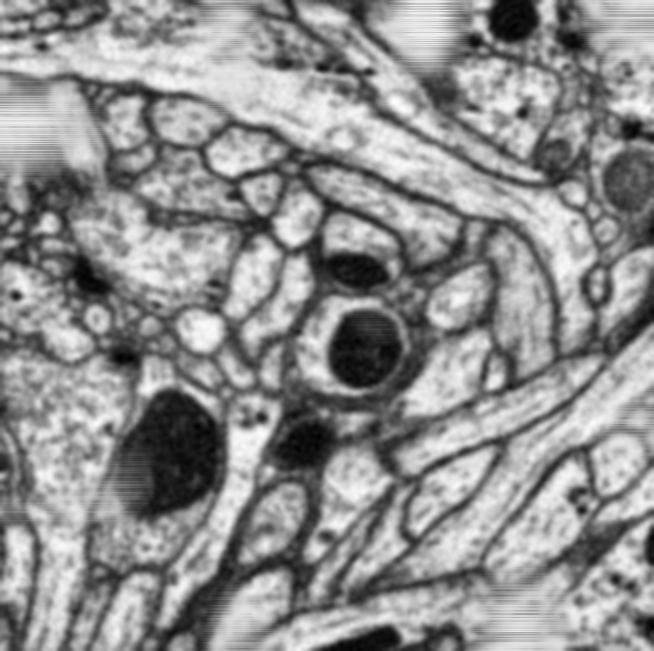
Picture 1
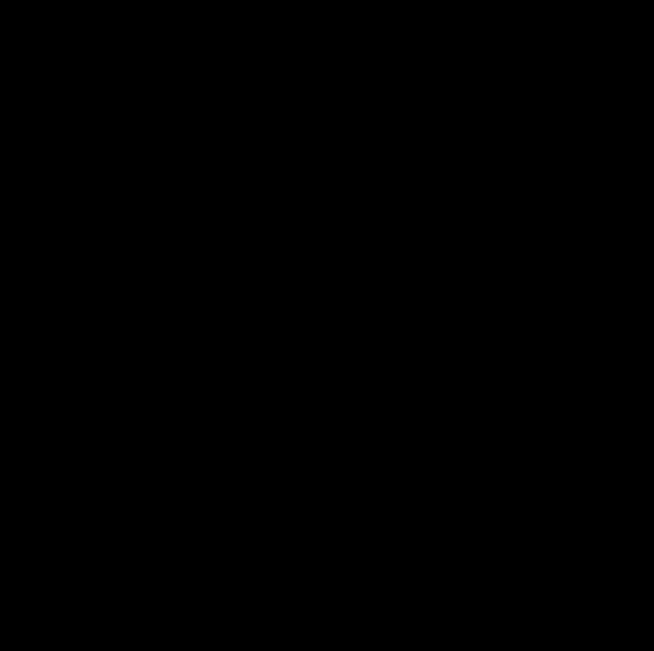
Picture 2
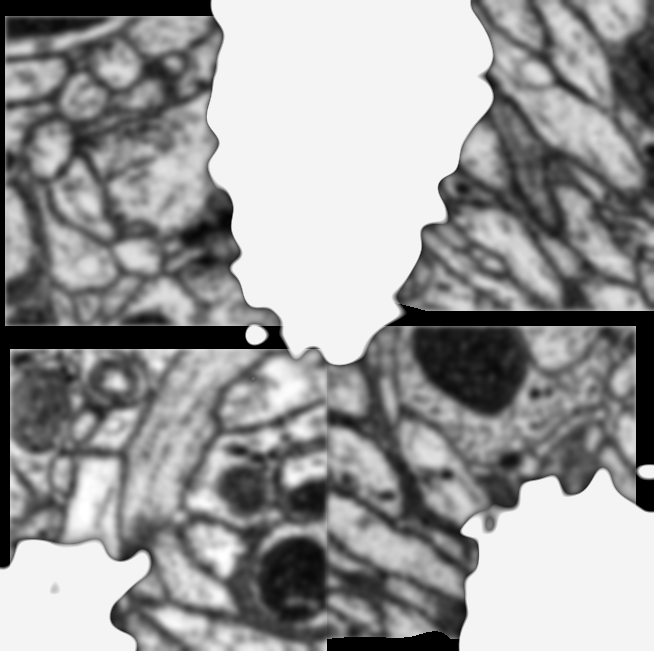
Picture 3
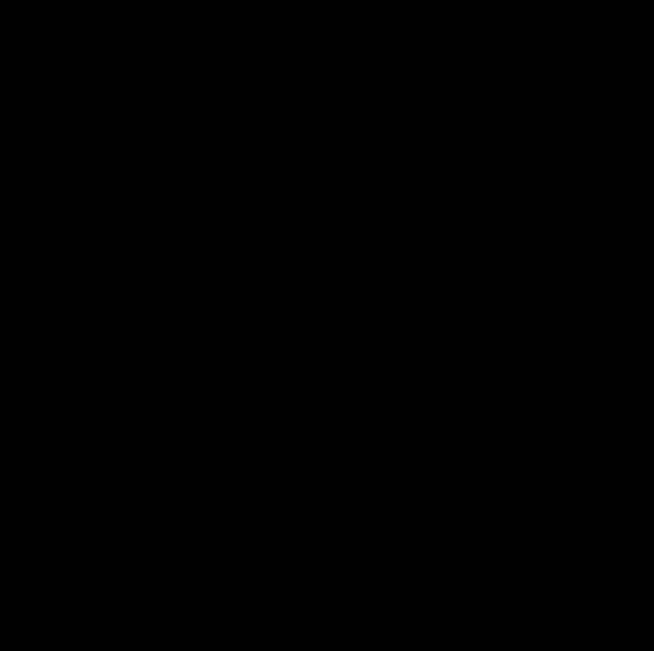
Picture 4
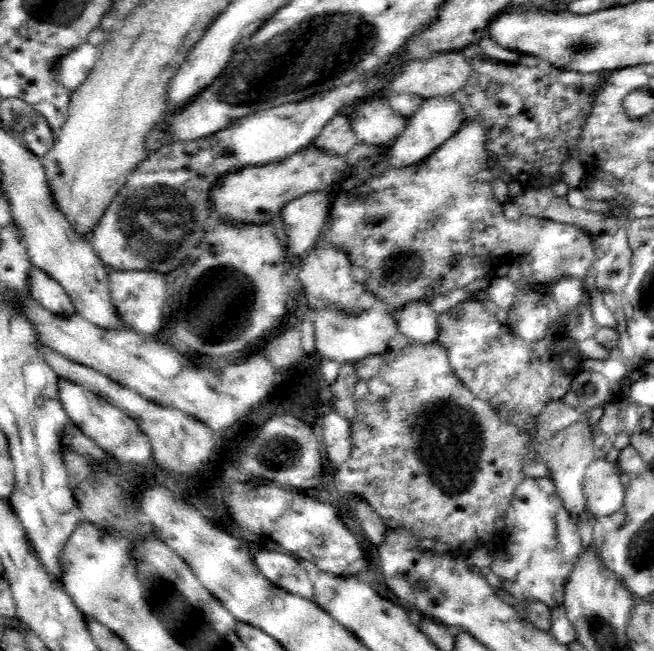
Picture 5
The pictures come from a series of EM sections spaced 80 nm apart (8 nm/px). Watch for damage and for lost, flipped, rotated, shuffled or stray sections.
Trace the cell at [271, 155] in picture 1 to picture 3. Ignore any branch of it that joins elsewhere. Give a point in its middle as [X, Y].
[115, 63]

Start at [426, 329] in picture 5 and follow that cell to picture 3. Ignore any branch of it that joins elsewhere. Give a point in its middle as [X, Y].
[142, 255]

